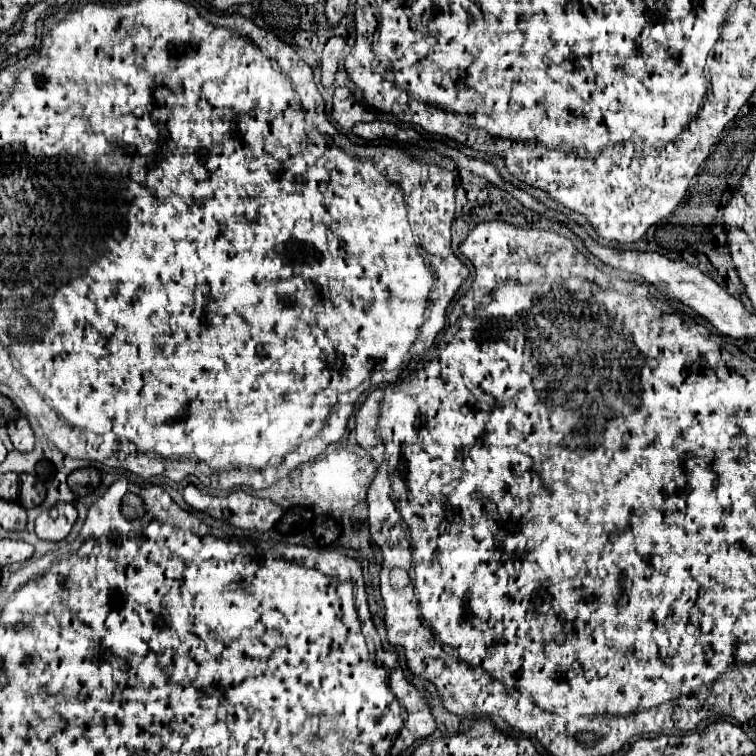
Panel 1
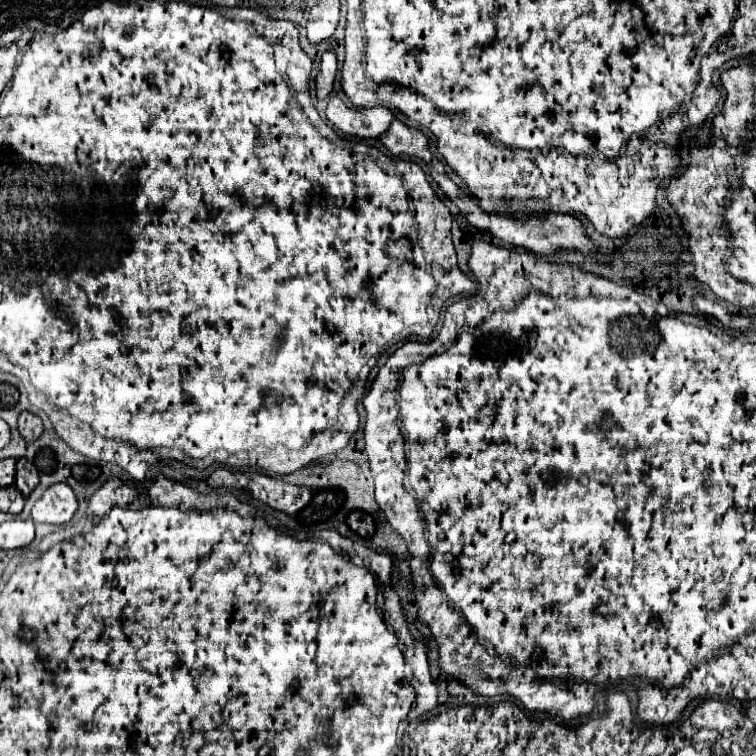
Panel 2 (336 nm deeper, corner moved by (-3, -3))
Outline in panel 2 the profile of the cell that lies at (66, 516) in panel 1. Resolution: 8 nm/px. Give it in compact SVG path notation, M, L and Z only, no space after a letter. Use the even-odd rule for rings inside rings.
M68 484L50 486L32 508L34 522L64 524L70 522L78 508L78 500Z

